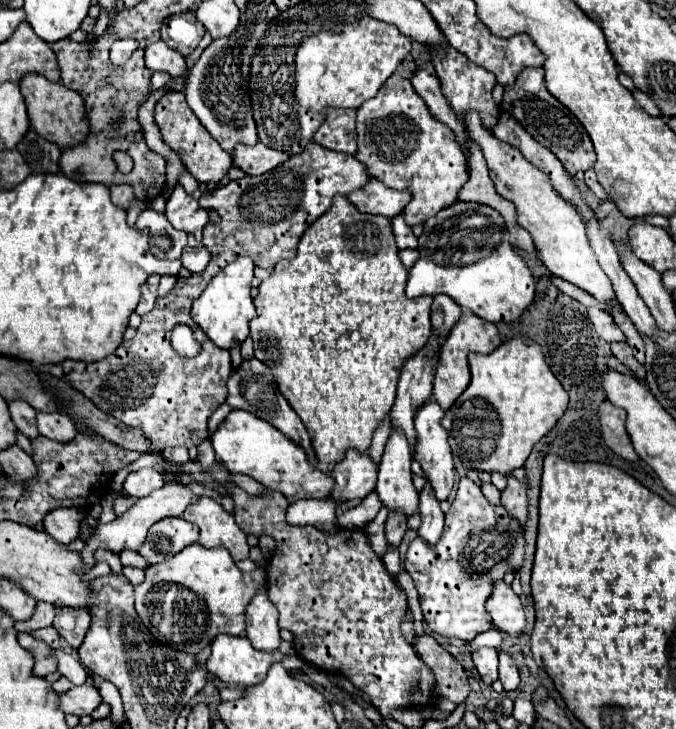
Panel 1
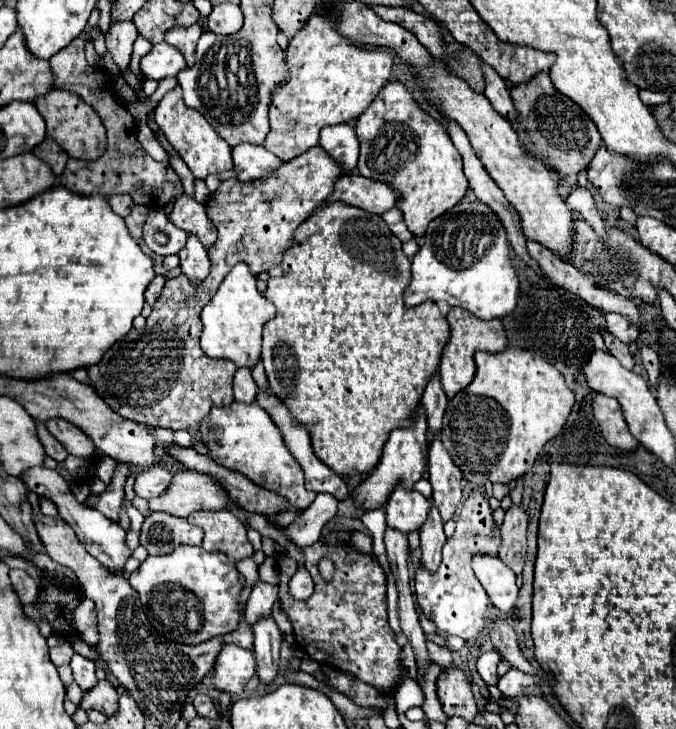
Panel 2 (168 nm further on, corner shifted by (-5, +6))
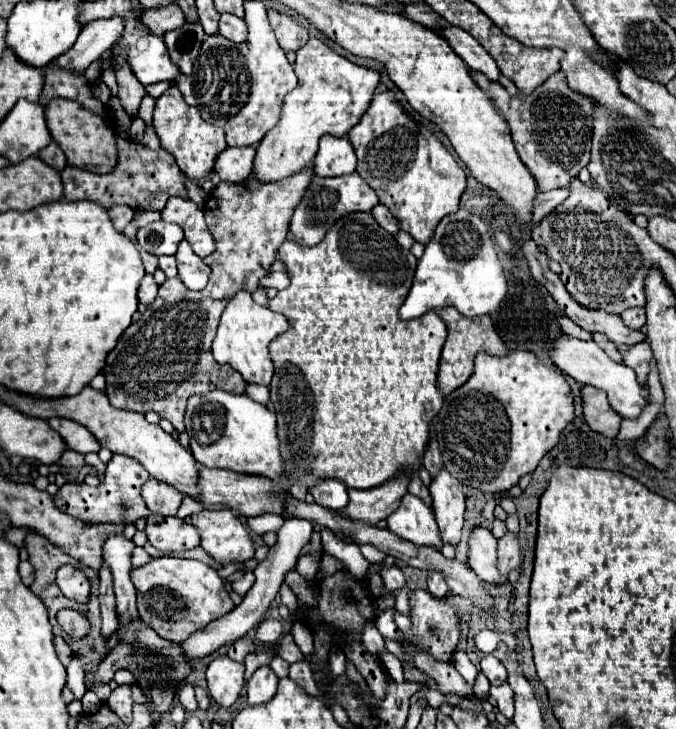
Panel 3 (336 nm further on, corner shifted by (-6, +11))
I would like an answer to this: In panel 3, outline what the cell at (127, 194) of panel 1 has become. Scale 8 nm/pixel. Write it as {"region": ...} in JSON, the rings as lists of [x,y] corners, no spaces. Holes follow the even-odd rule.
{"region":[[[116,205],[116,207],[112,207],[112,209],[108,211],[108,215],[110,215],[116,231],[124,231],[124,227],[132,221],[134,211],[132,211],[130,207],[126,207],[126,205]]]}

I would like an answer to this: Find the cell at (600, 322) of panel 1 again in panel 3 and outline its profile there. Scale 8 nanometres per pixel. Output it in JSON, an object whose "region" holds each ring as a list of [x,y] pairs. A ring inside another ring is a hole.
{"region":[[[634,307],[634,309],[626,309],[622,315],[624,323],[630,327],[630,329],[642,329],[644,323],[646,323],[646,315],[644,315],[644,307]]]}

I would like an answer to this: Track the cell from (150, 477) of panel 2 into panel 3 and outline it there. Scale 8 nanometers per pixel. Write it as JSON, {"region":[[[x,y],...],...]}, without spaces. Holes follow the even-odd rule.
{"region":[[[152,477],[142,485],[142,497],[144,497],[148,509],[152,513],[160,513],[162,517],[176,515],[180,503],[182,503],[182,495],[172,485],[160,483]]]}

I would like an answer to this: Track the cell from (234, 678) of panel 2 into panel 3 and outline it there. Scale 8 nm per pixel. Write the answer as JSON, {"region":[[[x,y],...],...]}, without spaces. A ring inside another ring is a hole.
{"region":[[[228,657],[214,659],[206,669],[210,697],[220,707],[232,707],[244,687],[244,665]]]}

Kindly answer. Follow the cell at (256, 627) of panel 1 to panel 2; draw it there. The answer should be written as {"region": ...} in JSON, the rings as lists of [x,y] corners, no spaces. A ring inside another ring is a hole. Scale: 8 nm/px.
{"region":[[[273,616],[259,618],[251,628],[255,636],[253,650],[259,664],[257,676],[263,684],[271,684],[279,672],[279,652],[281,652],[283,634],[279,626],[275,624]]]}

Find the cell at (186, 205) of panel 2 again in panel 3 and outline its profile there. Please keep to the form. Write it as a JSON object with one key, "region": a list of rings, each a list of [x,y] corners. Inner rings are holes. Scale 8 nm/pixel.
{"region":[[[172,197],[166,203],[166,207],[162,209],[162,221],[180,225],[184,231],[184,239],[192,245],[192,249],[198,257],[206,257],[216,249],[214,239],[212,239],[210,231],[206,229],[204,213],[194,201],[182,199],[182,197]]]}

